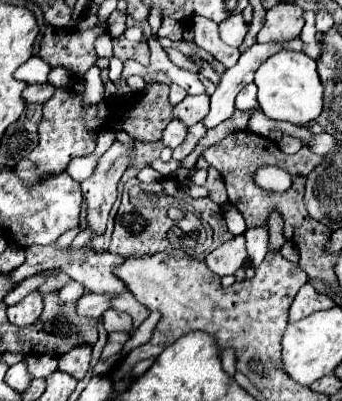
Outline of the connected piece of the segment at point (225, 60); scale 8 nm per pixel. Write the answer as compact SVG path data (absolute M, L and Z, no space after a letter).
M194 16L192 20L192 30L194 30L194 38L196 38L196 44L210 52L216 60L220 60L224 66L234 66L238 62L238 48L230 48L228 44L224 44L220 40L220 34L218 34L218 24L208 20L208 18L202 18L202 16Z

